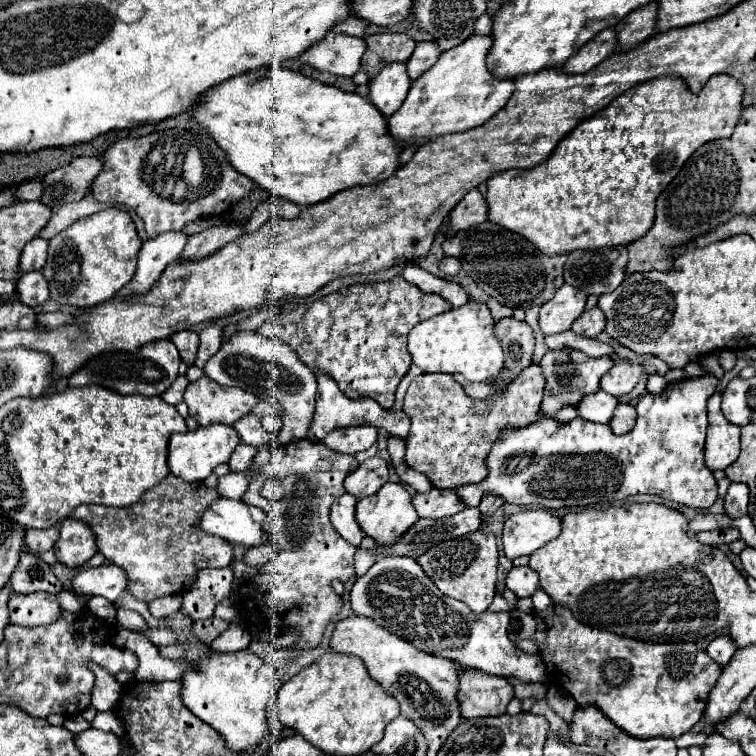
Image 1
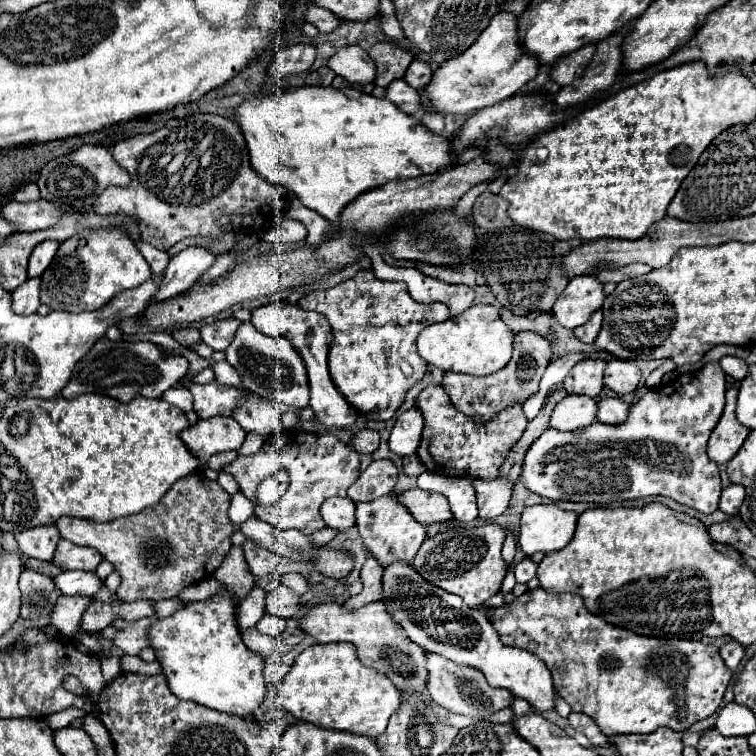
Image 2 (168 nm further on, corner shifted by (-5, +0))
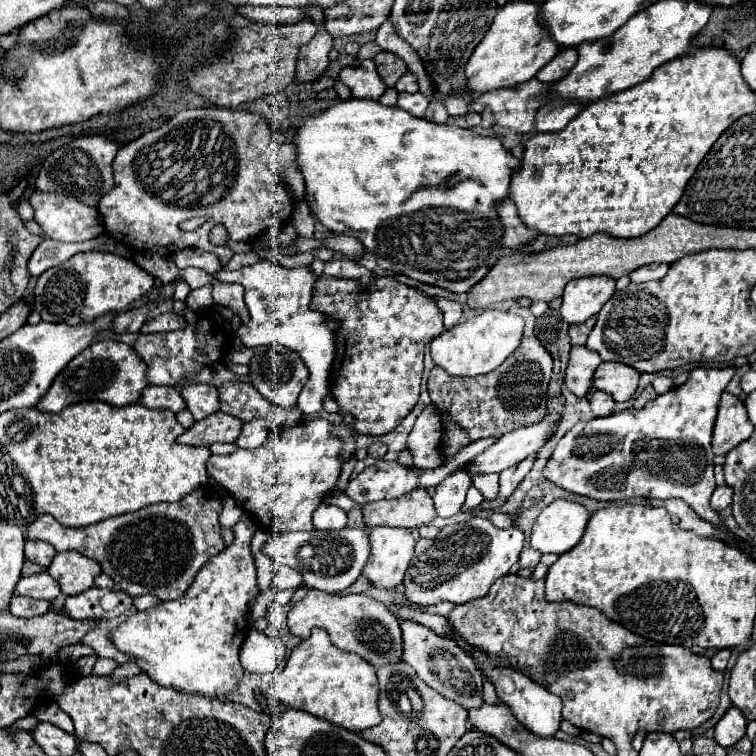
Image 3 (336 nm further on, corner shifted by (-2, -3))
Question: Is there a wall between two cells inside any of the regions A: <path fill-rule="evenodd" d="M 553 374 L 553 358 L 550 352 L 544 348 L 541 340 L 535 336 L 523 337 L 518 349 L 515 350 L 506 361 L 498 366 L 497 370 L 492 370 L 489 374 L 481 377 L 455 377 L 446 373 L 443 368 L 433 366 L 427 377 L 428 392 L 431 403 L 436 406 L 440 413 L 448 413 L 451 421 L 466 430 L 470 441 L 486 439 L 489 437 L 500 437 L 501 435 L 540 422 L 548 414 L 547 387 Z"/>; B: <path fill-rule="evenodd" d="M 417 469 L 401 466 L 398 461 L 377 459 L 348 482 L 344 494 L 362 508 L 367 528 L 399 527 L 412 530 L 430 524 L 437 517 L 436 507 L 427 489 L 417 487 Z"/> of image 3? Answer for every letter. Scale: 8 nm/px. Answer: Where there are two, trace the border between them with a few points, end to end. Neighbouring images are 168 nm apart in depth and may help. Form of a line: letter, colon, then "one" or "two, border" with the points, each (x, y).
A: one
B: two, border (417, 488), (411, 489), (398, 497), (370, 501), (361, 506)

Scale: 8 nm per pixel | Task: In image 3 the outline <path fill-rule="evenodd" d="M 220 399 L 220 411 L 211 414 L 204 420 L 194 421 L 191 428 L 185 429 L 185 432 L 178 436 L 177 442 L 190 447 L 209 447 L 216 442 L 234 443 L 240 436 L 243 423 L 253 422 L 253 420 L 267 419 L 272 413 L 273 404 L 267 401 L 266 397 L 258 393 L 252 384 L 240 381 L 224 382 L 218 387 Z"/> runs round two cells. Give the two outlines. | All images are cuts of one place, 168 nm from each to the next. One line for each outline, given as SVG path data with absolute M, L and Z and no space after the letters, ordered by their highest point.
M240 381L224 382L218 387L220 411L239 418L243 423L267 419L273 404L258 393L252 384Z
M222 411L211 414L204 420L194 421L191 428L178 436L177 442L190 447L209 447L216 442L234 443L240 436L243 422Z

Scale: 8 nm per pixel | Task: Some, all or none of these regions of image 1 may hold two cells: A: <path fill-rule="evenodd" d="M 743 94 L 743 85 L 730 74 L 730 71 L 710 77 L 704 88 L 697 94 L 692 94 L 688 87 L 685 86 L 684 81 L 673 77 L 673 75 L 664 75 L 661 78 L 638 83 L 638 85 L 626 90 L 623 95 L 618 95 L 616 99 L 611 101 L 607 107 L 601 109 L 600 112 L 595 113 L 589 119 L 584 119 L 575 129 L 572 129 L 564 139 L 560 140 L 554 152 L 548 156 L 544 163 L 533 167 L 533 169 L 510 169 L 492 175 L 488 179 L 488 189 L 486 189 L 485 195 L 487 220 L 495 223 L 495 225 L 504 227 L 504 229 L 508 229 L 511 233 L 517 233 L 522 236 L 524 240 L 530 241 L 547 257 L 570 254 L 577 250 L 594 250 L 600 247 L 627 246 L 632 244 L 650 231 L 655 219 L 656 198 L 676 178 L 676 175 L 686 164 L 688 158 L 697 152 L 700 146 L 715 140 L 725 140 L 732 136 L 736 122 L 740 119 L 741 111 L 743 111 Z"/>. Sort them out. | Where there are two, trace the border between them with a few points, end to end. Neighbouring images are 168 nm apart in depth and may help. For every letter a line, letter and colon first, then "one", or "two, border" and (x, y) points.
A: one

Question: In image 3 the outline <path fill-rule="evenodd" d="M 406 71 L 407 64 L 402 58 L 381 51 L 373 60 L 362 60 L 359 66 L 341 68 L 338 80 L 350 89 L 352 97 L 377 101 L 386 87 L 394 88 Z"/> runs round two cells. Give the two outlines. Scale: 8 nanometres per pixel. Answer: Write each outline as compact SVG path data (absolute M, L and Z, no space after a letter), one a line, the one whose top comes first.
M378 52L373 61L387 88L394 88L398 79L407 71L406 62L392 52Z
M371 59L362 60L359 66L341 68L338 80L350 89L352 97L358 99L377 101L386 91L384 81Z

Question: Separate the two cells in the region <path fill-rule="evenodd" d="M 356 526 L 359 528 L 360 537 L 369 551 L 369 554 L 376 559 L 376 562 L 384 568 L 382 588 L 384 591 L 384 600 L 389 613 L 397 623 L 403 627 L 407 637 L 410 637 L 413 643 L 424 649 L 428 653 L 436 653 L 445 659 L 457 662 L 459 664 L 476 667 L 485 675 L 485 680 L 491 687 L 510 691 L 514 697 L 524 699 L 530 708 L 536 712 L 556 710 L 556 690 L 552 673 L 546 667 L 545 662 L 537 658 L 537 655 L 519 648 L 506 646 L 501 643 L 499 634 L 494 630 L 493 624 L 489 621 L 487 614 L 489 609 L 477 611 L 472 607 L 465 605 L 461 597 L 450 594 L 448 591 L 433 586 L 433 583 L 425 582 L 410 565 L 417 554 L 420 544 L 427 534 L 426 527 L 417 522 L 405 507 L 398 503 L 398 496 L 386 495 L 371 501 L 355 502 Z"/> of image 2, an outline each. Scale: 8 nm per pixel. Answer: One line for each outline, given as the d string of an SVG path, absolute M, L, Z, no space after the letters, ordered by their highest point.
M386 495L371 501L355 502L356 526L360 537L381 568L393 566L395 562L411 564L420 544L427 534L426 527L417 522L405 507L398 503L398 496Z
M395 562L393 566L384 568L382 588L384 591L383 602L388 607L393 619L403 627L407 637L410 637L411 641L424 649L425 652L436 653L436 655L441 655L450 661L476 667L485 675L485 680L490 683L491 687L510 691L514 697L524 699L524 702L536 712L556 710L556 690L554 690L551 671L546 667L545 662L537 658L537 655L501 643L499 634L494 630L493 624L487 617L489 609L477 611L468 607L461 597L433 586L433 583L425 582L425 579L421 578L421 575L418 575L410 564L401 562Z

